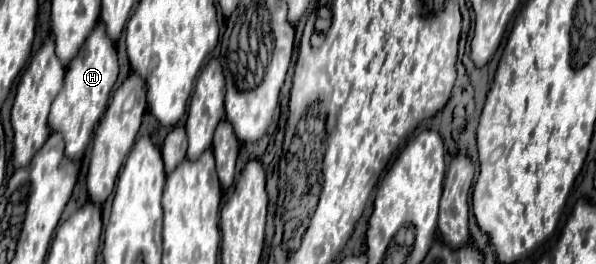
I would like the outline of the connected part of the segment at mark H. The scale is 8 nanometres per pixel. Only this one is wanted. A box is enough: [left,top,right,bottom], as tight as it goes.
[48,22,118,162]

